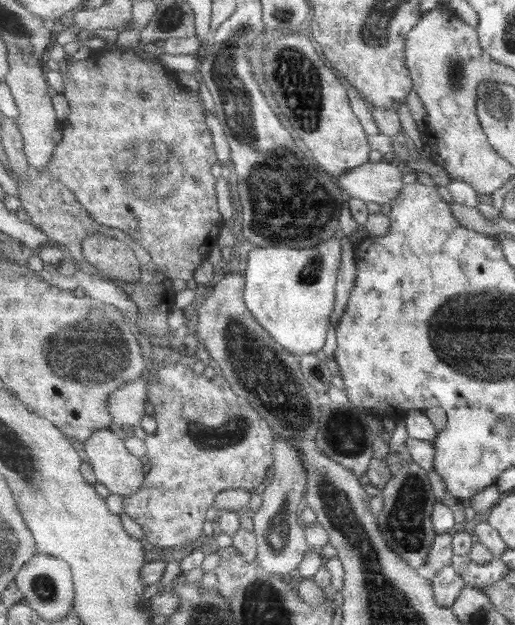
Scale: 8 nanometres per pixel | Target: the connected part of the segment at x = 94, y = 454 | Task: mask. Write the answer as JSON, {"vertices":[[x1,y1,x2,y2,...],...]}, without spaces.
{"vertices":[[105,428,96,431,84,444,84,450,88,461,94,467,99,483,106,485,112,494,129,497,137,493,146,478,145,465,141,459,132,455,125,446,123,435,115,428]]}

